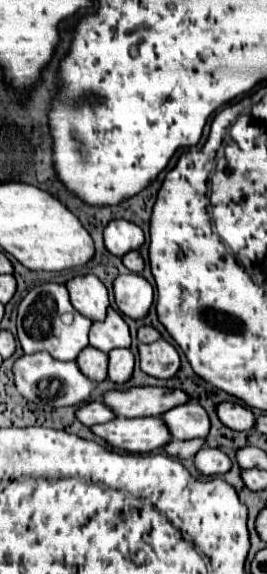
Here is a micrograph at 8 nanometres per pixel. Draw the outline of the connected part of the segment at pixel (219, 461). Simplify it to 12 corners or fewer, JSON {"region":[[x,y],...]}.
{"region":[[202,446],[194,468],[202,476],[222,476],[232,460],[224,452]]}

